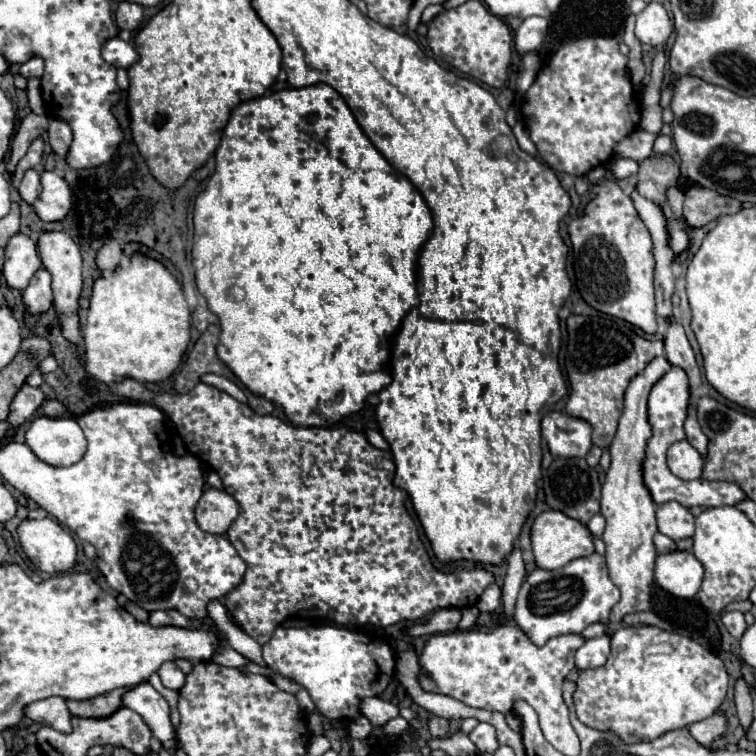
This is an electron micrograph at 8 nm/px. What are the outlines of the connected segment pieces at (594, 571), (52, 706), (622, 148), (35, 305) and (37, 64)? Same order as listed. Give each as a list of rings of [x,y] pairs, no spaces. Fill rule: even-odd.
[[[594,552],[590,556],[576,558],[558,570],[534,568],[522,582],[514,620],[524,632],[528,632],[528,638],[540,646],[558,634],[580,634],[590,624],[608,624],[610,610],[618,600],[620,590],[608,578],[606,558]]]
[[[50,696],[46,700],[32,702],[24,708],[24,712],[30,720],[46,724],[50,728],[56,728],[58,732],[70,732],[72,730],[72,726],[70,726],[72,714],[66,708],[64,698],[60,698],[60,696]]]
[[[636,130],[614,146],[614,158],[632,158],[636,162],[642,162],[644,158],[652,156],[652,146],[656,138],[658,134]]]
[[[40,268],[32,276],[30,284],[22,290],[22,302],[30,314],[44,314],[44,312],[48,312],[52,300],[54,300],[54,296],[52,296],[52,288],[50,288],[50,274],[48,274],[48,270]]]
[[[32,56],[28,62],[24,62],[20,66],[20,74],[24,78],[30,78],[30,76],[38,76],[40,78],[42,72],[44,72],[44,60],[40,56]]]

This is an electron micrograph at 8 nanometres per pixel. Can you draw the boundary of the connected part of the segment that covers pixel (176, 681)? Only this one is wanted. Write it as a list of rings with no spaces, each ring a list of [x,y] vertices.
[[[164,662],[158,670],[160,678],[162,678],[162,684],[166,688],[172,688],[172,690],[180,690],[184,686],[184,672],[174,664],[174,662]]]

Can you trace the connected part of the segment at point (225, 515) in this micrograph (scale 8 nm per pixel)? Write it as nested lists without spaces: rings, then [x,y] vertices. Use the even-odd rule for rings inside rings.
[[[208,488],[196,504],[196,522],[204,532],[226,534],[238,516],[236,500],[224,490]]]

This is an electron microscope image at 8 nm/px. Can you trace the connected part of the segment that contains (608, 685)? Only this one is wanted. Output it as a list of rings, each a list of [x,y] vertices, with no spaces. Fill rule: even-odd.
[[[628,626],[612,634],[612,654],[602,668],[580,672],[574,704],[582,724],[614,732],[624,744],[632,744],[632,740],[654,740],[670,730],[710,718],[720,710],[726,692],[728,672],[710,648],[656,626]],[[660,640],[670,642],[674,650],[670,654],[652,654],[650,646]]]

